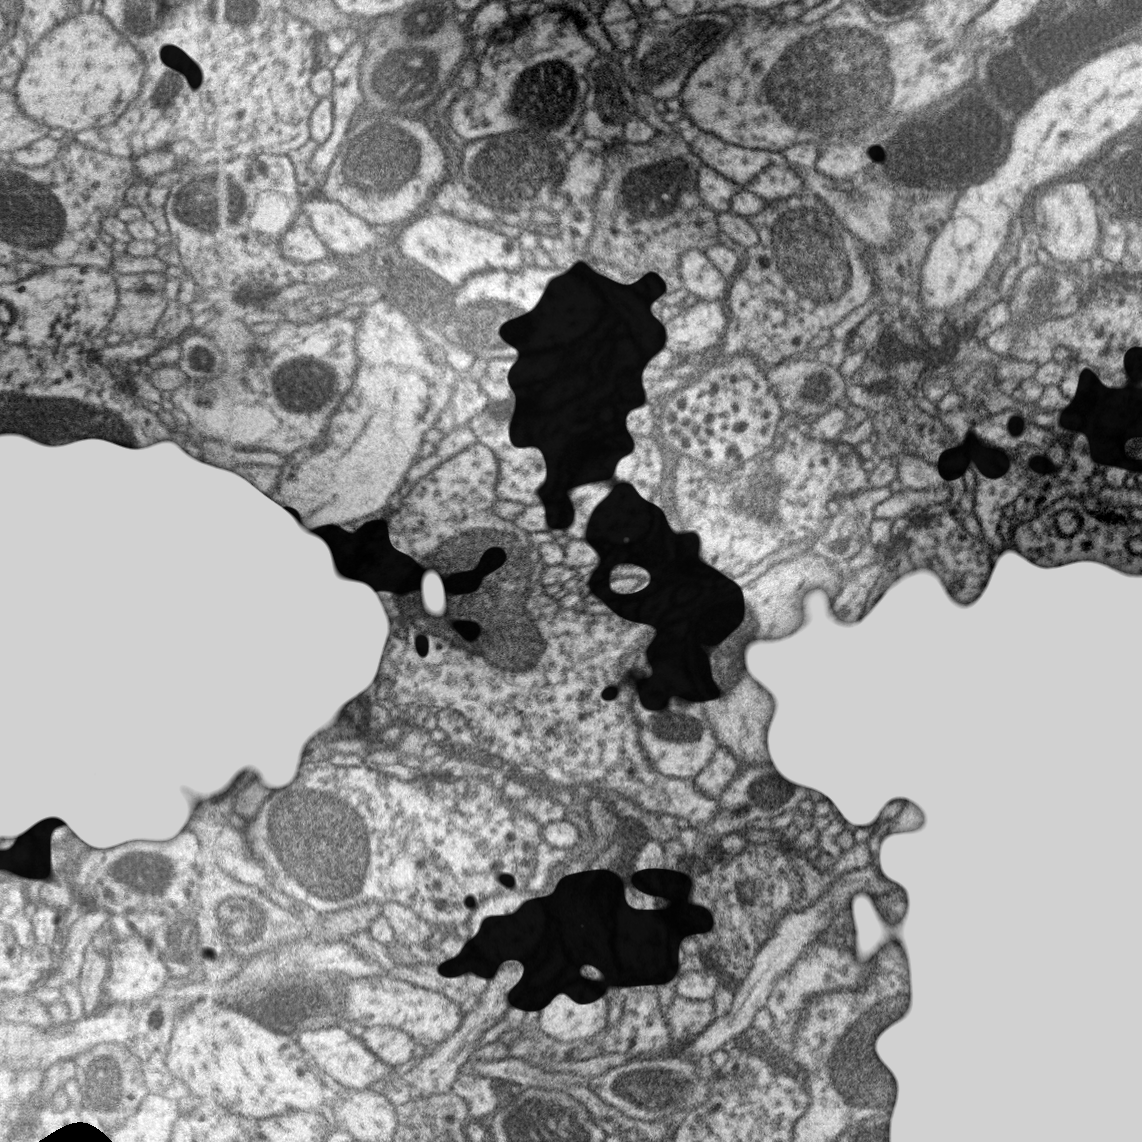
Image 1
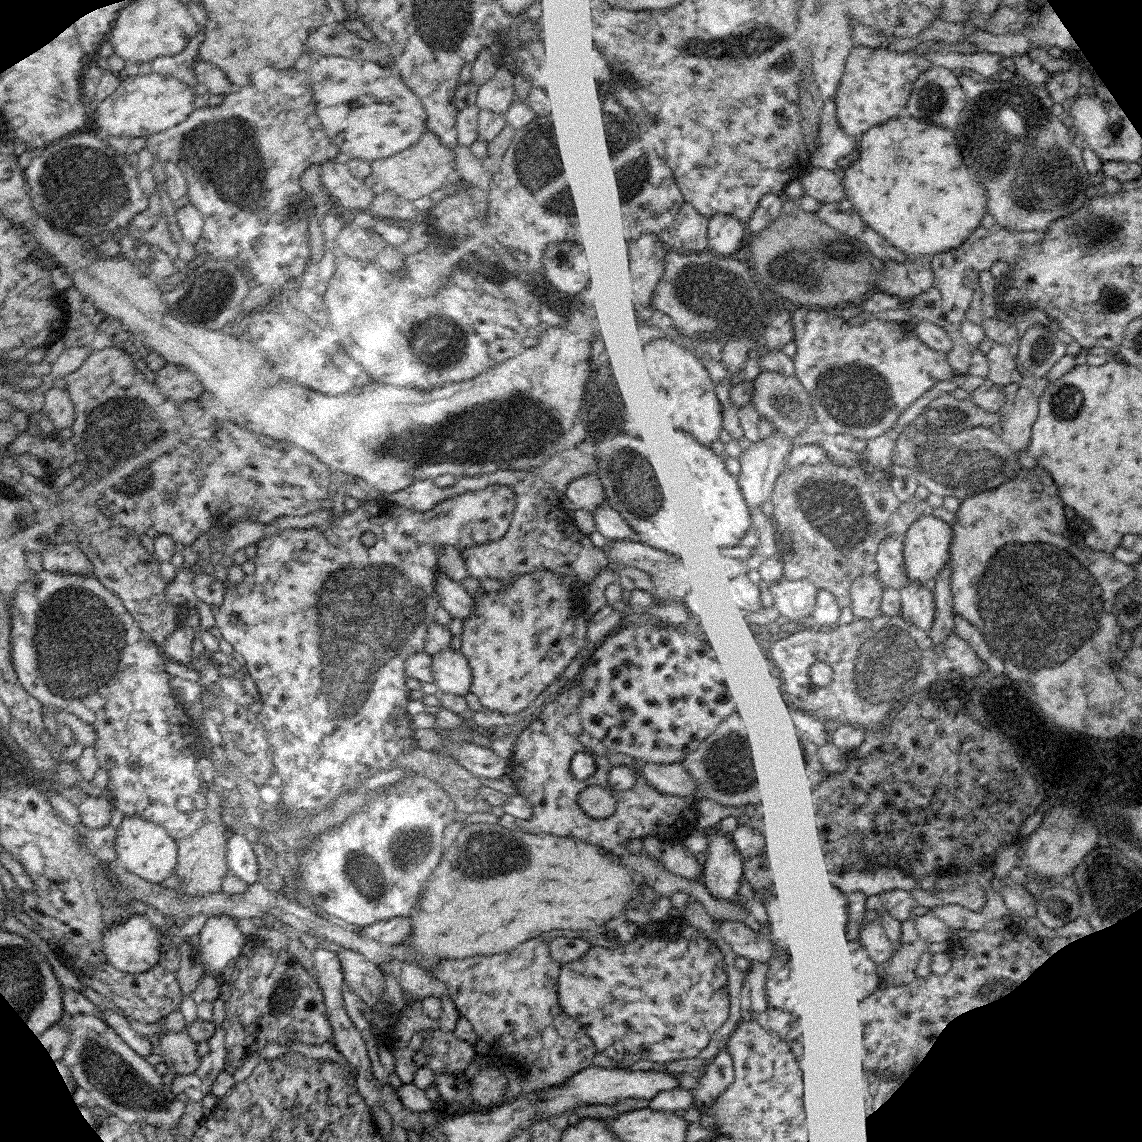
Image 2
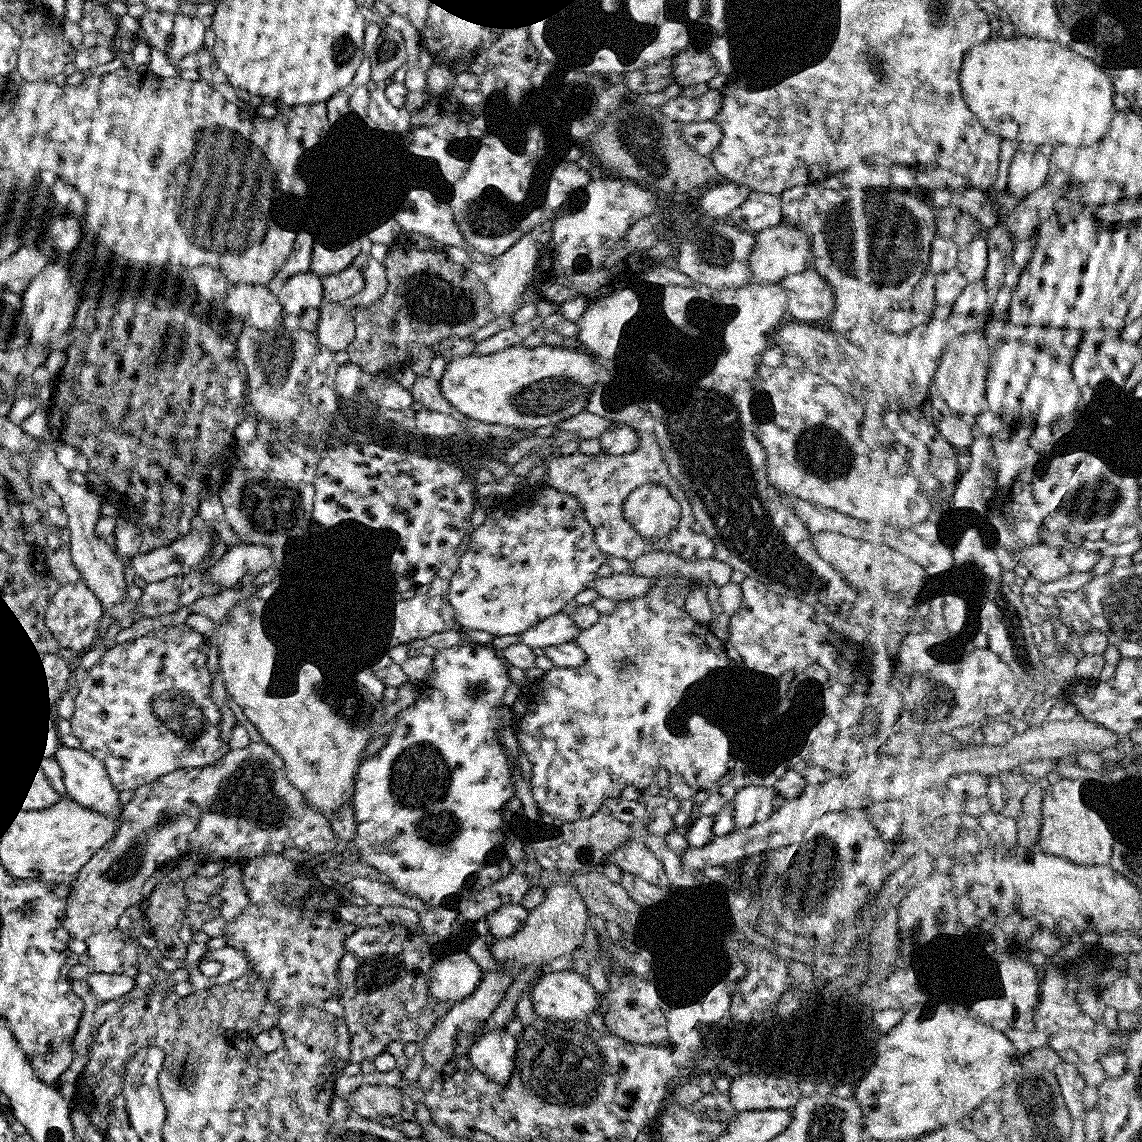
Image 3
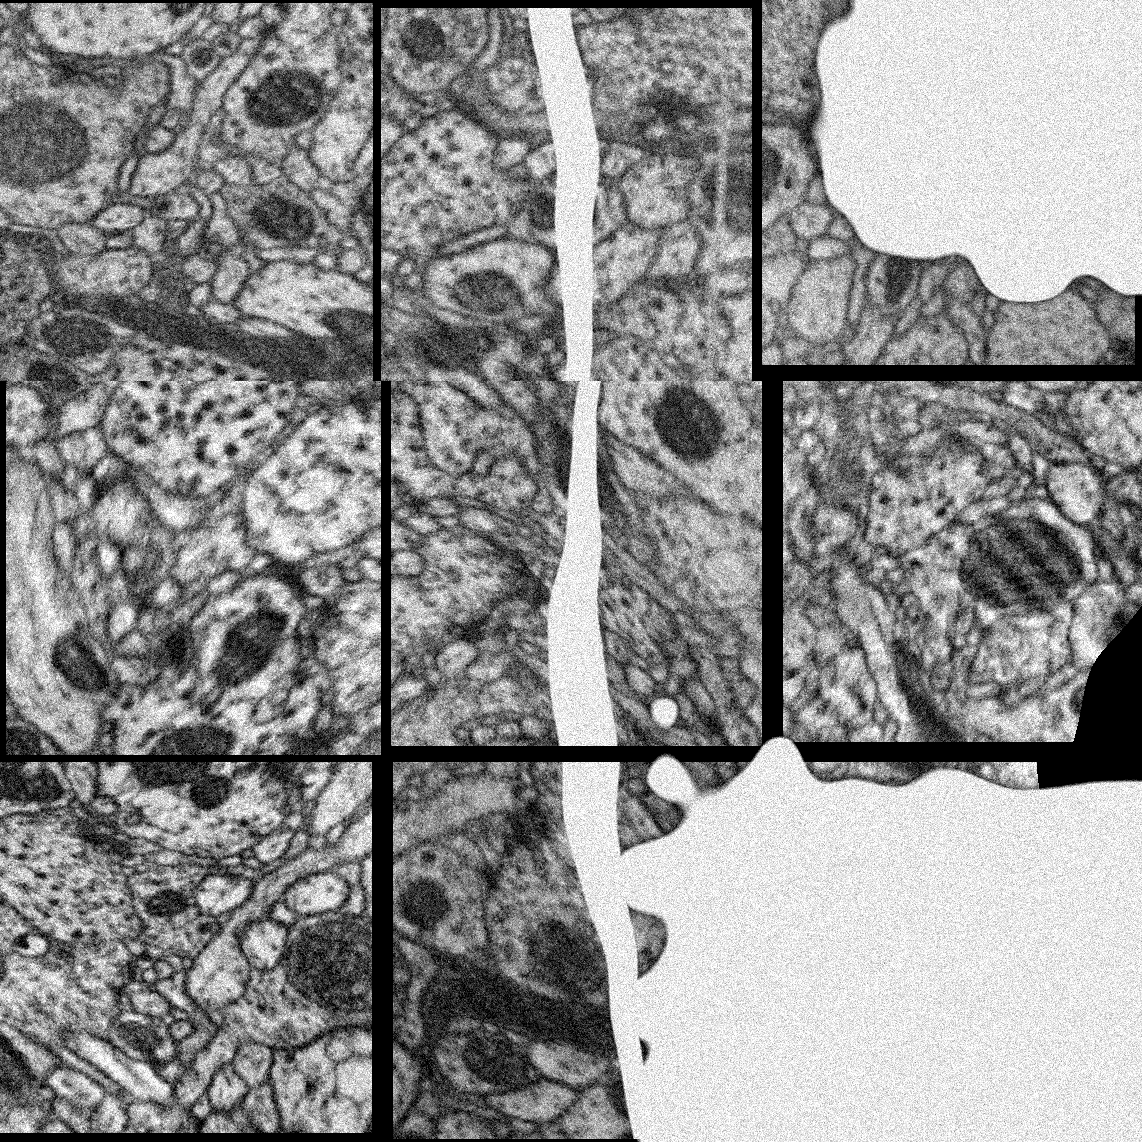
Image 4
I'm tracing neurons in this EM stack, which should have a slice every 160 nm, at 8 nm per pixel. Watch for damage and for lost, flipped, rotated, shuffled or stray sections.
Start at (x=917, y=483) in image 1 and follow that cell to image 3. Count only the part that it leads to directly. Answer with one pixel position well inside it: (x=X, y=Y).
(x=237, y=561)

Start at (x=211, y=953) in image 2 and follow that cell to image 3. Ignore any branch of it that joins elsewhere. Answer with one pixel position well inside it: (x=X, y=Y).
(x=452, y=978)

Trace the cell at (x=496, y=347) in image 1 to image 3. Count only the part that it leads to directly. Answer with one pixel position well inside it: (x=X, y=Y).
(x=536, y=388)

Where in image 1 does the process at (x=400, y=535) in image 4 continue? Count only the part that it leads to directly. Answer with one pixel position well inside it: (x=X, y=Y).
(x=579, y=553)

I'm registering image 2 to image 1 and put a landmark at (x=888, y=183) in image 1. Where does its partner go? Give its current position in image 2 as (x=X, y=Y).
(x=980, y=701)

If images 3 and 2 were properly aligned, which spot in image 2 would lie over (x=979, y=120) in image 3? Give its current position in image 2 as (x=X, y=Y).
(x=627, y=1)

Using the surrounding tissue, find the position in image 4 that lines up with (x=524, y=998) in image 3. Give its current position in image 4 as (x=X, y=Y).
(x=301, y=906)

